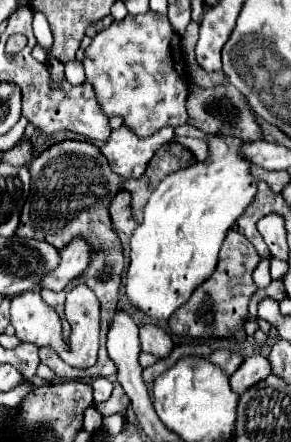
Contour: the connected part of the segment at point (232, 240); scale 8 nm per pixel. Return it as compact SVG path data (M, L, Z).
M231 229L223 241L219 263L213 271L213 275L203 281L201 287L193 291L189 301L169 317L169 327L175 335L187 335L187 337L225 337L225 335L237 335L243 337L243 323L247 315L247 305L251 295L257 291L251 279L251 271L259 263L259 255L253 249L253 245L235 229Z

